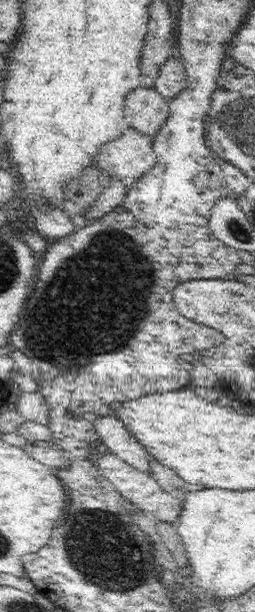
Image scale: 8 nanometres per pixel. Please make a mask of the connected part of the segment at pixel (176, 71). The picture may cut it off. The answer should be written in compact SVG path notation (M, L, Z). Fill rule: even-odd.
M169 58L162 64L155 80L155 90L169 100L180 95L189 85L187 70L181 58Z

